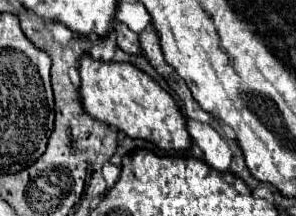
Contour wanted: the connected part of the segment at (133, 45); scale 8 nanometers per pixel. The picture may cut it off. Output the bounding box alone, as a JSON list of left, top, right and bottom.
[113,23,141,55]

